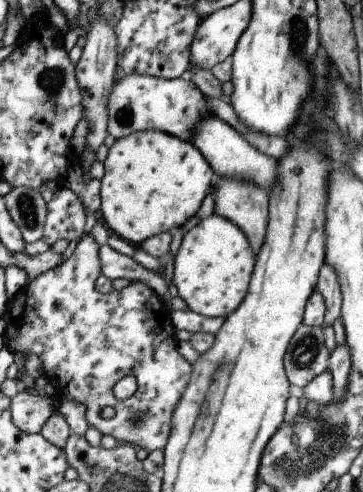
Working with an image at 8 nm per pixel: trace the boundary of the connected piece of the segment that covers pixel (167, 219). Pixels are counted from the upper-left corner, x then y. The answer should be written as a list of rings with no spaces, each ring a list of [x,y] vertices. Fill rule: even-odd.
[[[138,131],[116,139],[103,163],[103,222],[135,247],[151,236],[183,227],[198,212],[214,176],[212,167],[192,142],[162,131]]]

